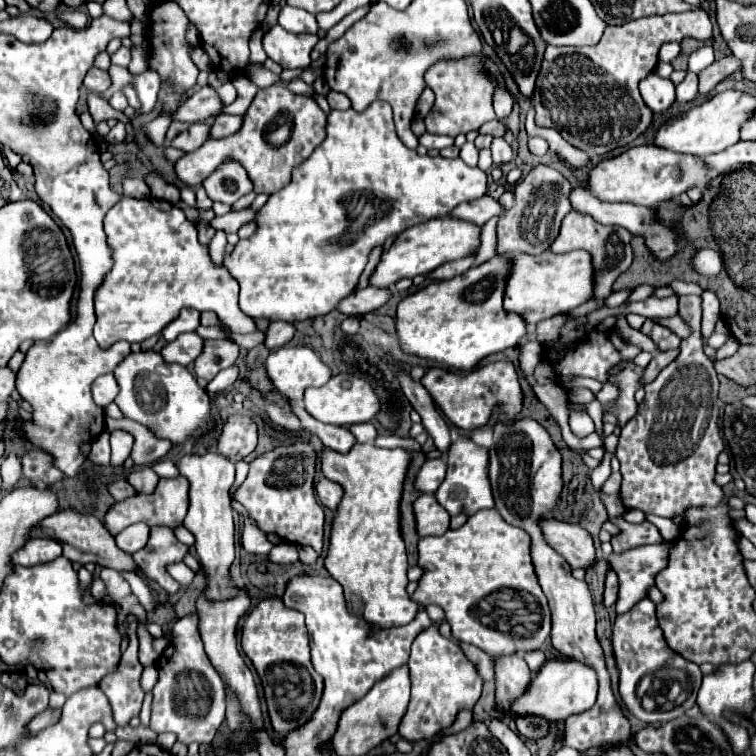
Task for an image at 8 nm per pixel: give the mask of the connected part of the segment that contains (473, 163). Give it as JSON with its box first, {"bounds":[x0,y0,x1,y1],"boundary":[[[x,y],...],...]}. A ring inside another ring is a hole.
{"bounds":[461,143,479,167],"boundary":[[[465,143],[463,147],[461,147],[461,159],[469,165],[469,167],[477,167],[477,155],[479,155],[479,151],[477,151],[477,147],[473,145],[473,143]]]}

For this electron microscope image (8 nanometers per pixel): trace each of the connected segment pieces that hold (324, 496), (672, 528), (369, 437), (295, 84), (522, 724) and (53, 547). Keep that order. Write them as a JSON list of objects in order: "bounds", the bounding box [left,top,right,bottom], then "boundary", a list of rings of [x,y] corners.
[{"bounds":[315,477,343,511],"boundary":[[[321,477],[321,479],[315,481],[315,493],[317,493],[319,501],[321,501],[325,507],[329,507],[331,511],[335,511],[337,503],[339,503],[339,499],[341,499],[341,495],[343,495],[343,489],[341,489],[335,481]]]},{"bounds":[645,514,679,540],"boundary":[[[645,514],[646,520],[654,524],[665,540],[674,540],[679,537],[679,527],[672,519],[659,517],[653,514]]]},{"bounds":[349,423,377,443],"boundary":[[[371,423],[354,424],[349,427],[349,430],[359,443],[371,443],[375,439],[375,435],[377,435],[377,431],[375,431],[375,427]]]},{"bounds":[287,79,315,97],"boundary":[[[291,79],[287,83],[287,89],[291,93],[295,93],[295,95],[305,95],[305,97],[313,97],[315,95],[315,89],[311,85],[307,85],[305,81],[301,81],[301,79]]]},{"bounds":[517,719,549,739],"boundary":[[[517,719],[517,729],[523,737],[529,737],[529,739],[541,739],[547,729],[549,729],[549,723],[545,719]]]},{"bounds":[11,539,61,565],"boundary":[[[37,539],[37,541],[27,541],[27,545],[23,545],[23,549],[19,549],[19,553],[15,553],[15,557],[11,557],[17,565],[37,565],[37,563],[47,563],[55,557],[61,555],[61,545],[57,541],[51,539]]]}]

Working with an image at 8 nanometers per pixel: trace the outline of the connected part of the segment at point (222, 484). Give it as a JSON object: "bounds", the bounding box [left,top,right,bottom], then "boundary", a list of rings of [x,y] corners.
{"bounds":[179,453,241,601],"boundary":[[[205,453],[205,455],[185,455],[179,461],[179,473],[189,481],[189,513],[183,521],[183,525],[193,533],[195,537],[195,551],[199,557],[199,565],[201,565],[201,573],[205,575],[205,589],[203,595],[209,601],[223,601],[223,599],[231,599],[237,597],[241,591],[241,587],[235,585],[235,581],[229,575],[229,567],[235,559],[235,529],[233,529],[233,509],[231,509],[231,499],[229,499],[229,487],[233,485],[235,479],[235,463],[229,461],[223,455],[217,453]]]}

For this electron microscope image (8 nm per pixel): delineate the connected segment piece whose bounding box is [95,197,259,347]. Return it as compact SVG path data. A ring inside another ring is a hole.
M123 197L105 215L105 233L109 245L113 247L115 263L95 295L95 315L97 315L95 339L99 347L111 347L115 341L121 339L129 343L141 343L151 335L159 335L161 329L167 323L171 323L183 307L193 307L197 311L215 311L223 321L223 325L227 325L233 333L259 331L255 329L255 321L247 317L237 305L239 285L223 267L213 265L209 249L197 239L195 223L189 221L177 205L153 197L147 199Z

